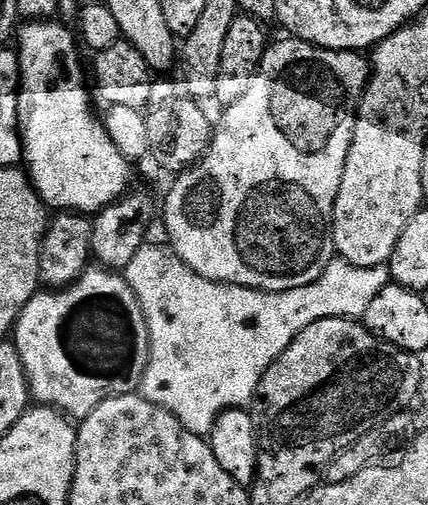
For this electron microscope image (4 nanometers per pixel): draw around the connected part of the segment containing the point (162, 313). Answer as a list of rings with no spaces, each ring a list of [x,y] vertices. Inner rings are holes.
[[[146,243],[135,255],[135,259],[131,259],[131,263],[127,267],[127,280],[129,286],[135,291],[135,295],[141,300],[142,305],[145,307],[145,318],[149,323],[149,334],[151,335],[151,351],[149,352],[149,362],[145,368],[145,374],[141,377],[141,383],[139,386],[140,392],[148,401],[153,401],[157,405],[164,406],[169,412],[176,414],[181,421],[184,421],[185,426],[192,431],[192,433],[199,433],[202,435],[208,434],[212,430],[214,423],[217,422],[217,417],[224,409],[232,409],[234,407],[245,407],[250,404],[256,398],[257,388],[259,383],[263,379],[263,375],[267,371],[267,367],[271,367],[271,363],[275,363],[275,359],[279,359],[279,355],[283,355],[283,351],[287,351],[287,347],[291,347],[291,343],[298,337],[304,329],[311,327],[311,323],[319,323],[319,319],[327,319],[328,317],[352,317],[354,319],[364,318],[367,307],[371,307],[371,302],[375,300],[375,295],[379,295],[379,291],[383,291],[383,287],[387,287],[391,284],[391,272],[388,265],[376,265],[375,267],[359,267],[358,265],[353,265],[351,262],[344,259],[336,259],[337,261],[330,260],[325,266],[325,270],[319,275],[319,279],[315,279],[311,283],[307,283],[303,287],[295,287],[294,289],[288,289],[287,291],[275,291],[270,293],[261,287],[250,287],[247,285],[226,285],[219,281],[212,281],[211,278],[202,275],[197,269],[192,269],[187,265],[187,263],[180,260],[177,254],[173,252],[172,248],[164,247],[165,249],[160,249],[159,246],[153,245],[153,243]]]

